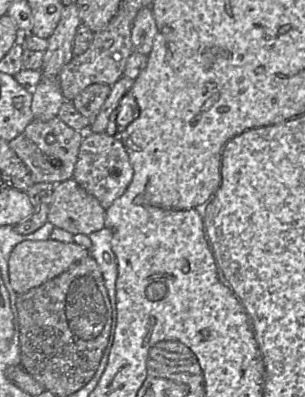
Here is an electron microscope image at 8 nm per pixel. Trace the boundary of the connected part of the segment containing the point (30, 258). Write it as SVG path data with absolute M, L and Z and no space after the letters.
M52 239L24 240L13 248L8 259L10 284L18 295L22 295L60 275L88 255L88 249L74 242L65 243Z

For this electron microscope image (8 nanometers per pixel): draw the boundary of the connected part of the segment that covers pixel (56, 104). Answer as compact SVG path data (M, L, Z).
M42 78L31 92L33 120L47 121L58 115L59 108L65 101L59 87L58 78Z

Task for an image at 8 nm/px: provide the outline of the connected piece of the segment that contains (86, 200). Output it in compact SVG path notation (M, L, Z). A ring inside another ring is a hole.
M73 178L53 188L47 222L72 235L98 231L105 227L106 209Z

